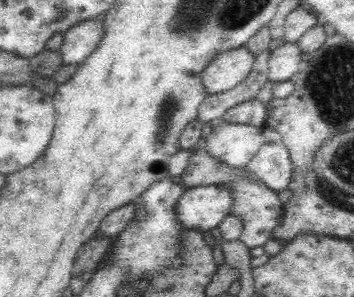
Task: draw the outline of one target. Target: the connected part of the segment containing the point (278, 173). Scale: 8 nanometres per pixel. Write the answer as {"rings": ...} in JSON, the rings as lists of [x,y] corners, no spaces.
{"rings":[[[264,127],[262,135],[263,144],[246,165],[246,170],[262,179],[272,191],[284,191],[291,172],[288,150],[282,136],[273,129]]]}

